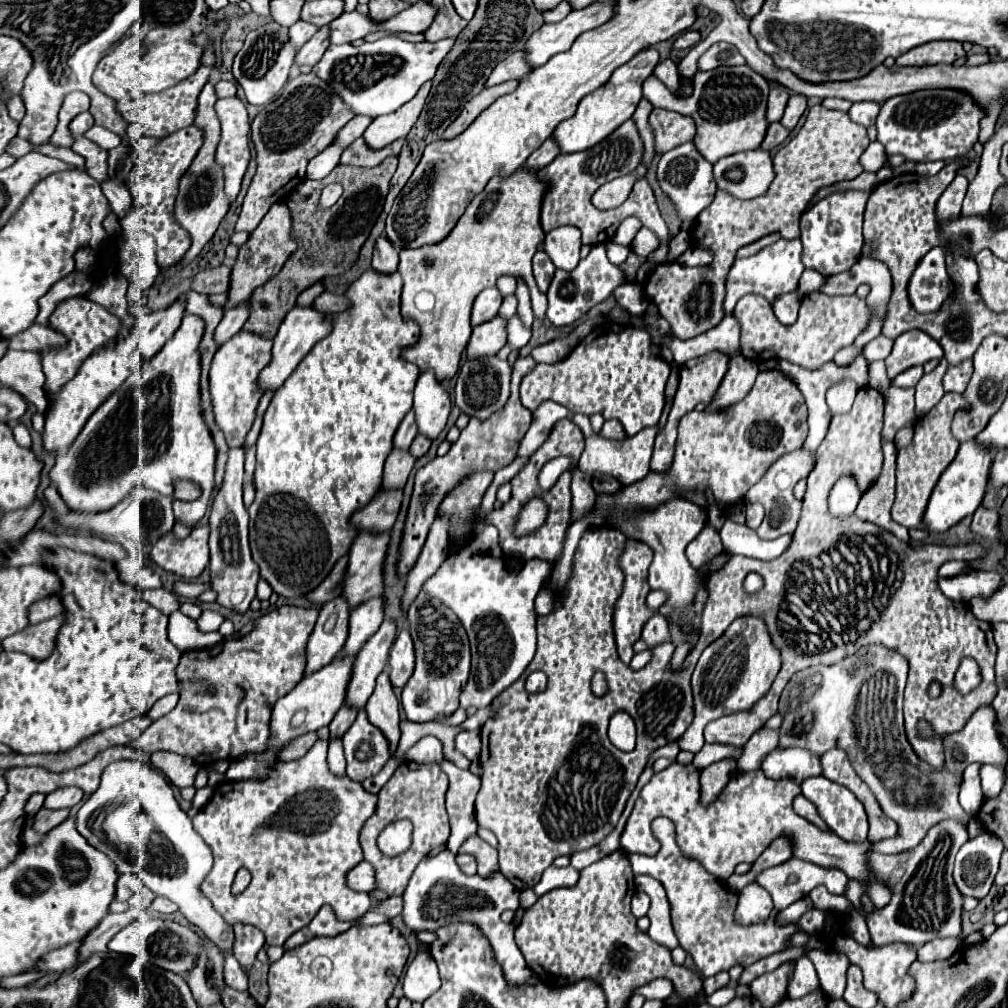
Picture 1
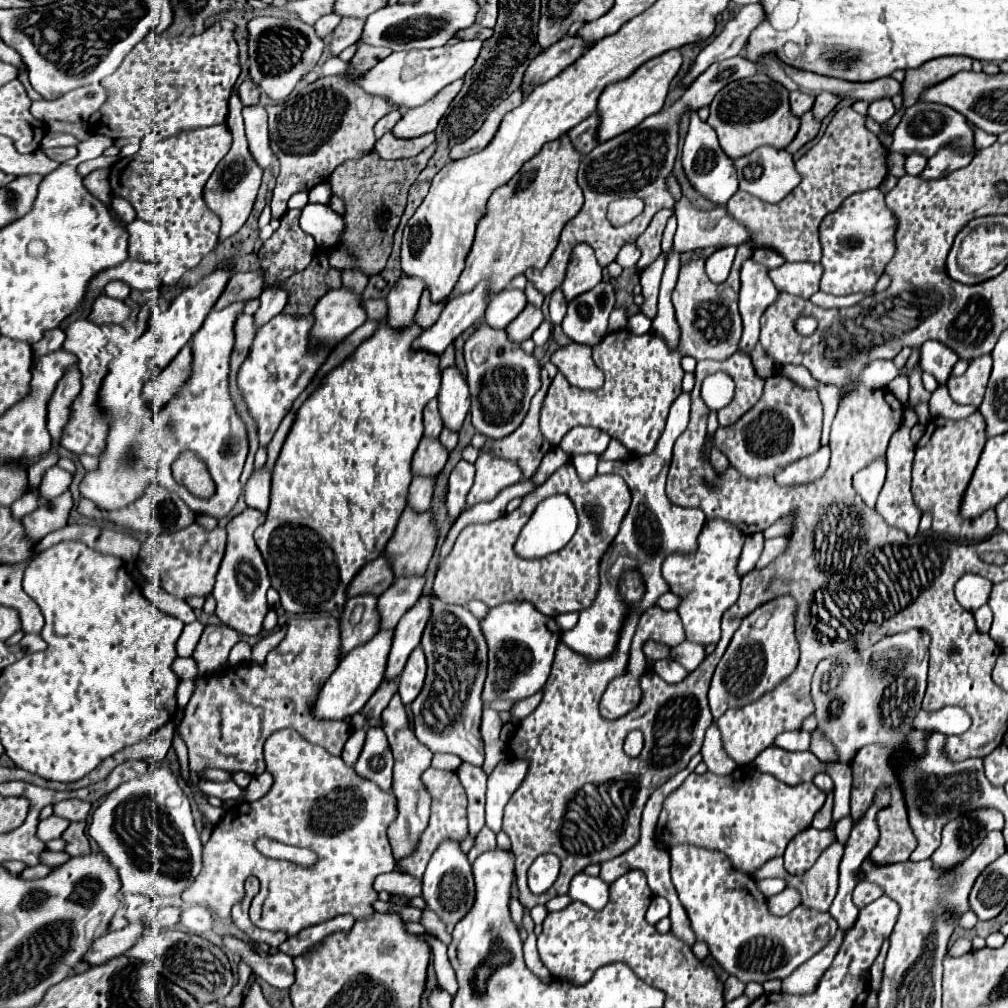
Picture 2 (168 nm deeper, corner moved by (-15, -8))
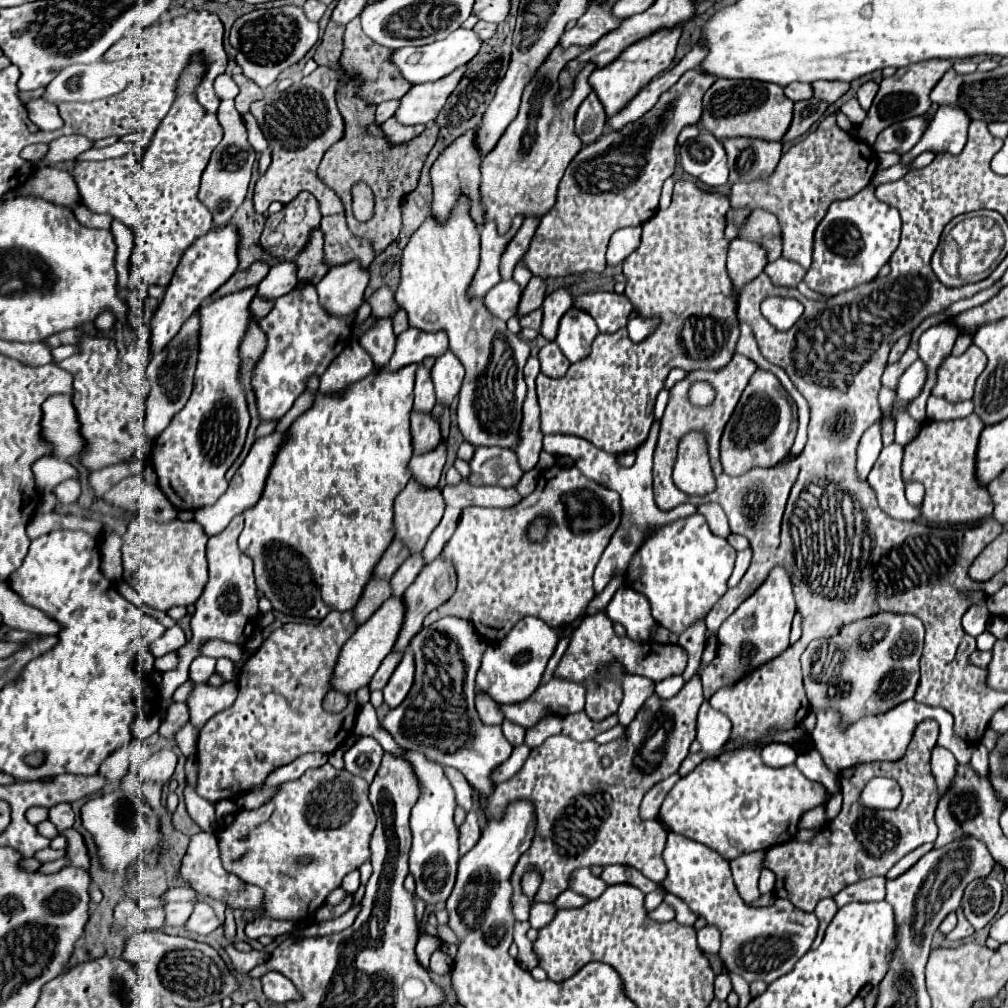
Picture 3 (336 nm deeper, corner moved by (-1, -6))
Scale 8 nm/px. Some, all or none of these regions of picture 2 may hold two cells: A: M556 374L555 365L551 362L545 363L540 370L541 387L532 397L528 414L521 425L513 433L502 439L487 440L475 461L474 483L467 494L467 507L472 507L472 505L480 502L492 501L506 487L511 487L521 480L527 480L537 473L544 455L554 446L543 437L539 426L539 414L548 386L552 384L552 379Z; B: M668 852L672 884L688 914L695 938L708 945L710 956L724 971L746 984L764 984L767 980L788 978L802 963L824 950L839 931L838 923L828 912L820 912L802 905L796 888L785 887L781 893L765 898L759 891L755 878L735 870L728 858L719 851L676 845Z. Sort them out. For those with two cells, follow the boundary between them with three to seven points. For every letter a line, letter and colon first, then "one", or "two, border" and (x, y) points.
A: two, border (482, 450), (500, 458), (511, 460), (520, 469), (523, 479)
B: two, border (766, 898), (767, 908), (777, 916), (786, 914), (795, 906), (801, 904)

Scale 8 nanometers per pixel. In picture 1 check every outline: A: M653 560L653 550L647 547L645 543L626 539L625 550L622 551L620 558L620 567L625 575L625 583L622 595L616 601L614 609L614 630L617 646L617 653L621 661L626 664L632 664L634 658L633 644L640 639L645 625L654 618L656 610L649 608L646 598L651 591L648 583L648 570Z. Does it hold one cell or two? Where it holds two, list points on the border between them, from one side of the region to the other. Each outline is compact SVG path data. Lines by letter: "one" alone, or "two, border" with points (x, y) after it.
A: one

